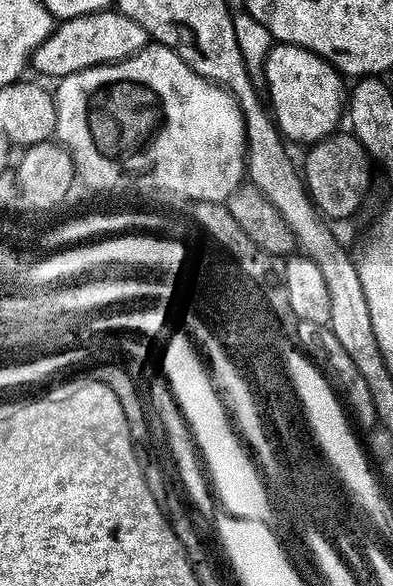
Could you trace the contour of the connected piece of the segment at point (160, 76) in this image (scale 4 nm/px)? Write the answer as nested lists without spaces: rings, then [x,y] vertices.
[[[148,42],[135,55],[127,59],[119,59],[116,63],[101,63],[97,67],[86,67],[77,73],[69,73],[58,80],[53,87],[57,121],[55,122],[54,138],[66,147],[75,163],[75,170],[80,180],[84,179],[95,191],[111,191],[122,183],[132,183],[135,187],[160,187],[163,191],[172,191],[172,196],[185,199],[200,199],[221,203],[226,201],[231,194],[244,182],[247,170],[247,134],[245,121],[237,101],[224,87],[217,83],[210,83],[201,77],[173,49],[163,43]]]

